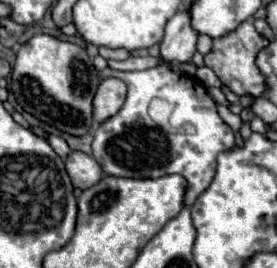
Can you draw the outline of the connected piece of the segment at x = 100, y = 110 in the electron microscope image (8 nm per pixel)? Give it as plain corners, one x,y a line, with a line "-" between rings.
107,78
99,84
97,94
93,98
93,118
97,124
117,114
117,110
125,102
125,92
127,92
127,86
117,78

